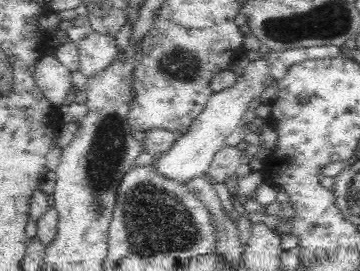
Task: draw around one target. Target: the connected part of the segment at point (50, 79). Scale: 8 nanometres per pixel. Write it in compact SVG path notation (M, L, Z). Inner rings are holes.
M53 53L42 55L35 63L33 78L46 100L58 109L70 91L72 72L63 66Z

